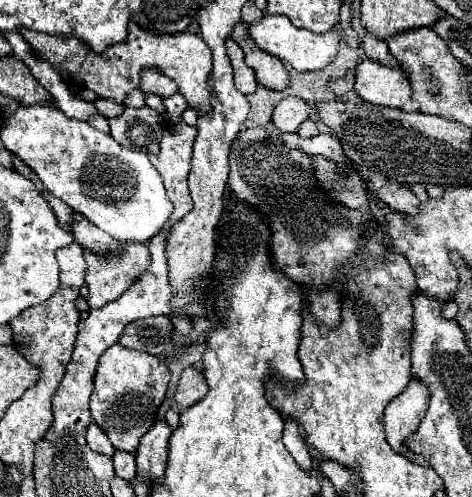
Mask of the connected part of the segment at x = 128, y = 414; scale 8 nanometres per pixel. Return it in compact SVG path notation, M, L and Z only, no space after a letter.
M113 344L101 354L95 374L95 390L91 394L91 416L117 450L137 450L139 438L157 422L157 410L165 398L169 380L171 372L157 356L127 350L121 344Z

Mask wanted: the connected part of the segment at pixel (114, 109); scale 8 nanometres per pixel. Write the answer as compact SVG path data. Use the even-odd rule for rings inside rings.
M97 98L95 102L95 110L105 116L105 118L111 118L111 116L119 116L123 112L123 106L117 104L117 102L111 102L111 100L105 100L105 98Z

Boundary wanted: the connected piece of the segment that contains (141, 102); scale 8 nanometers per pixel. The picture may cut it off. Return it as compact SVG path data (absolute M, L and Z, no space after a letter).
M133 90L125 99L124 105L130 108L142 108L145 106L145 95L139 90Z

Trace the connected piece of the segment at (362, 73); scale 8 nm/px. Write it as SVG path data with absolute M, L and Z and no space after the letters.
M365 58L359 62L355 76L355 92L369 104L403 108L411 100L413 90L401 68L389 68Z

